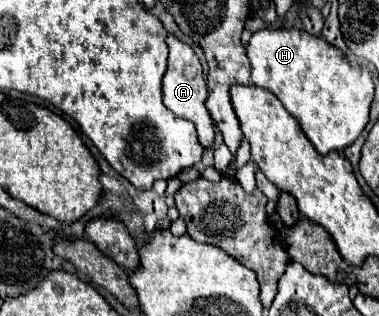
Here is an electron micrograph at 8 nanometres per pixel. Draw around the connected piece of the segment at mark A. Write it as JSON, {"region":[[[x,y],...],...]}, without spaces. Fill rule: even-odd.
{"region":[[[167,34],[167,46],[169,46],[169,66],[167,72],[163,76],[163,104],[175,114],[181,116],[185,120],[191,120],[197,128],[197,136],[199,136],[199,144],[209,150],[213,148],[213,138],[215,138],[215,126],[213,126],[213,118],[205,106],[207,100],[207,84],[203,80],[203,68],[199,58],[195,56],[193,48],[183,44],[179,38],[175,38],[173,34]]]}

